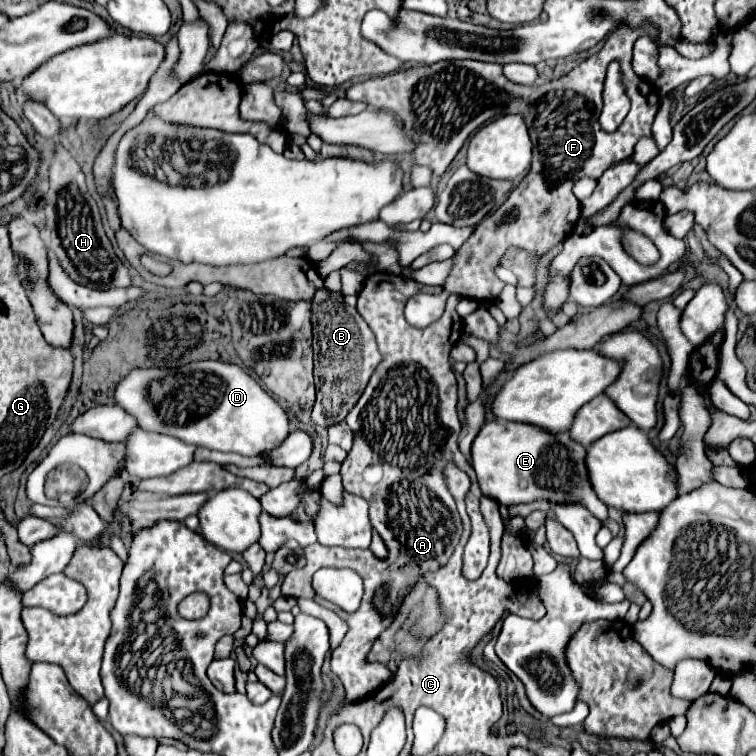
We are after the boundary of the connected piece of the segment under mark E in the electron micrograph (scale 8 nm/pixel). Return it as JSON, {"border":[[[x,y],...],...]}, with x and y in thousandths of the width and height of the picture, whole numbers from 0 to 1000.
{"border":[[[648,556],[638,563],[635,574],[624,587],[624,616],[630,622],[632,640],[640,656],[653,659],[664,669],[688,667],[688,664],[706,664],[706,661],[725,661],[730,667],[770,667],[778,672],[791,688],[804,685],[804,669],[788,656],[775,619],[775,593],[754,579],[754,571],[728,574],[712,563],[690,561],[690,558],[672,558],[672,556]]]}

